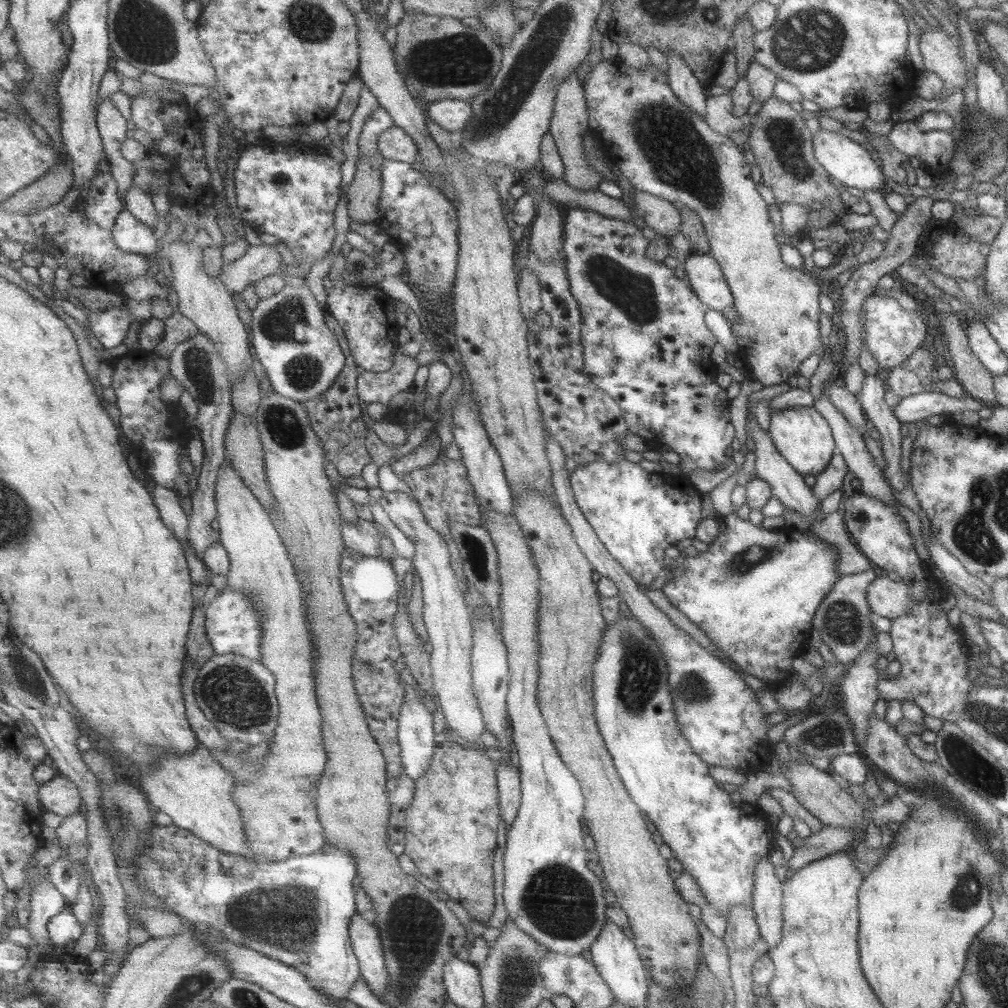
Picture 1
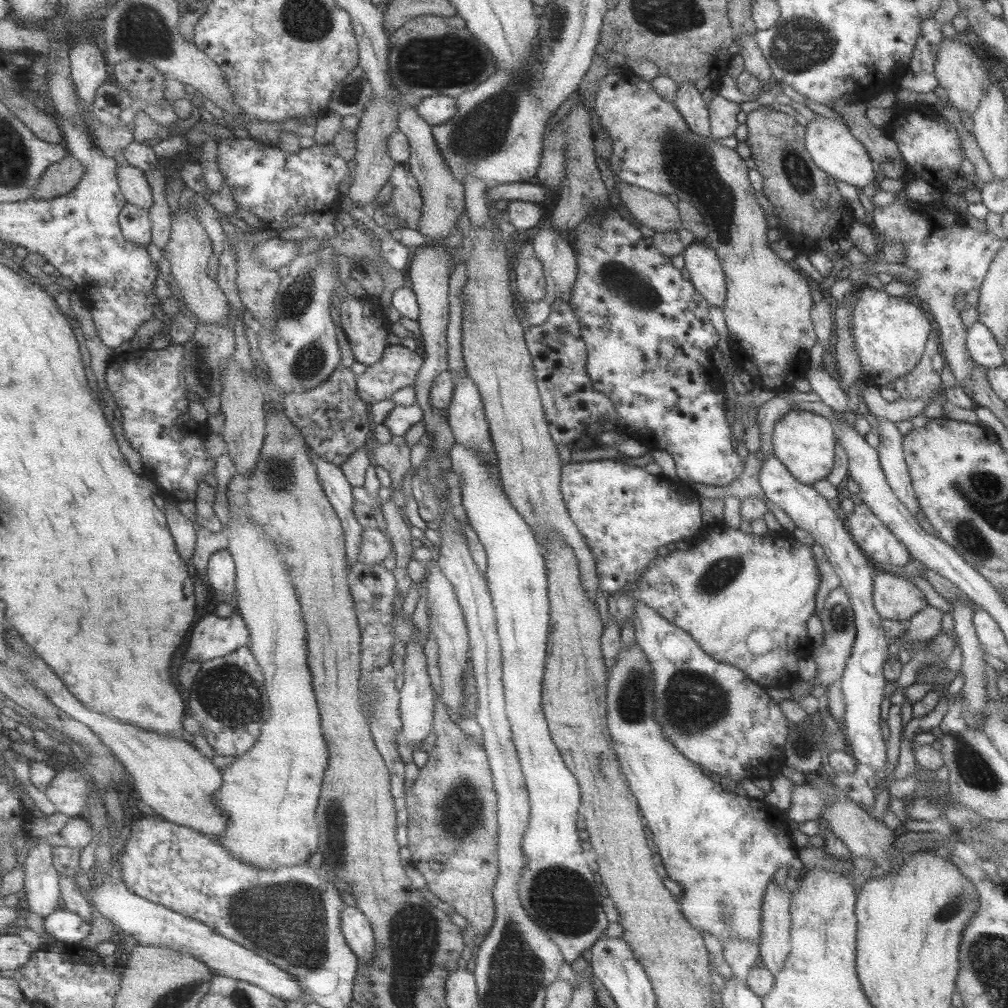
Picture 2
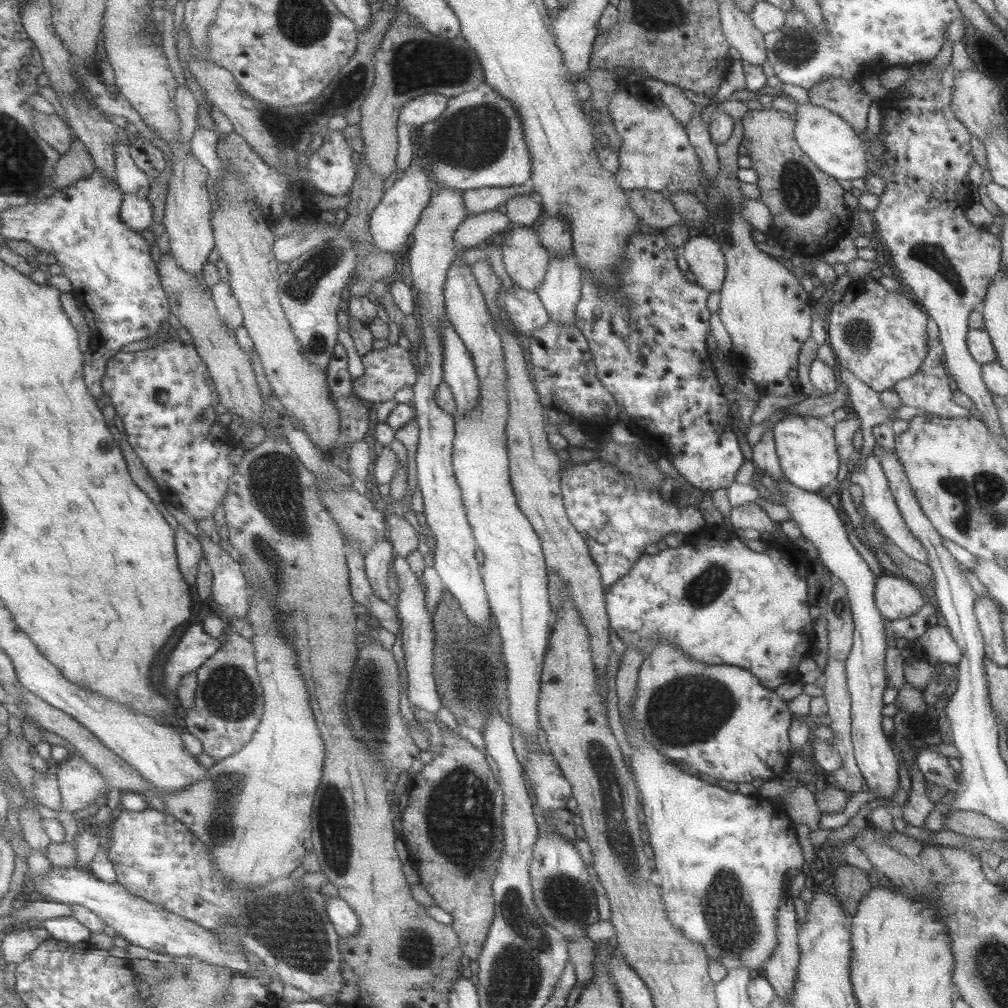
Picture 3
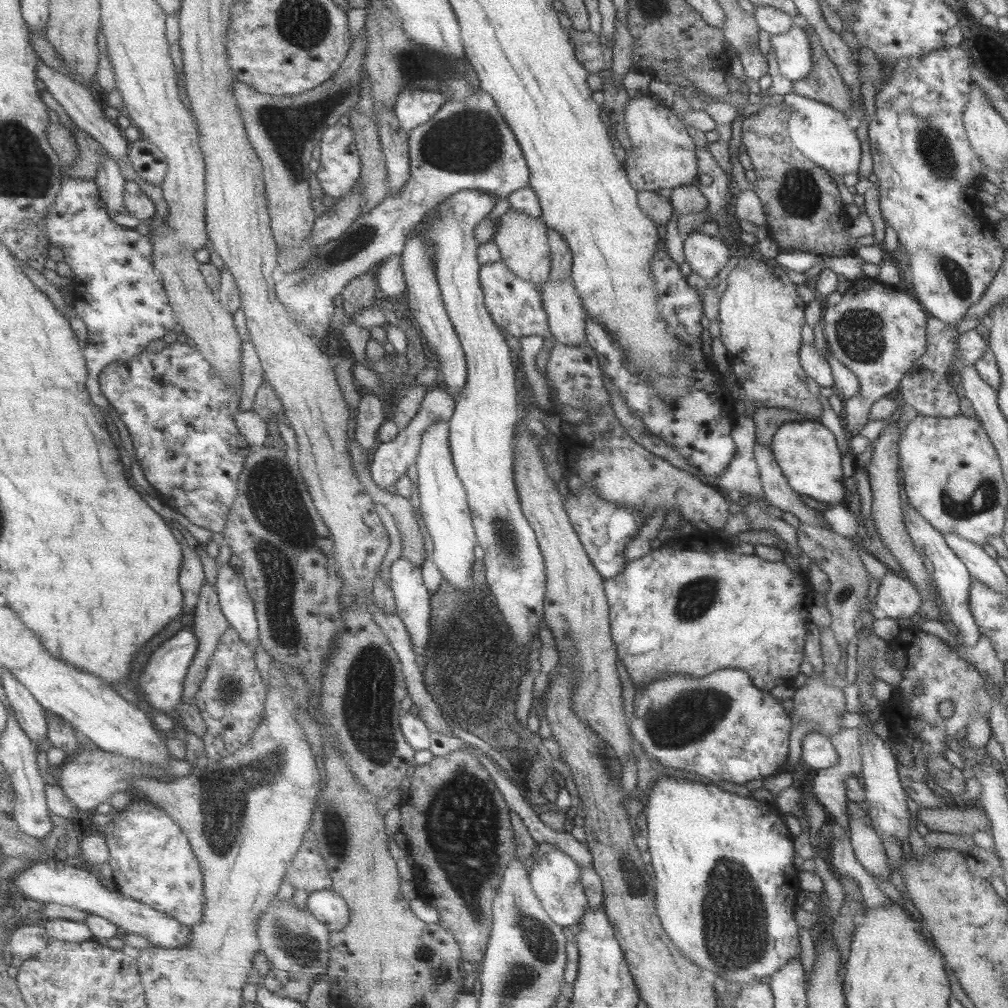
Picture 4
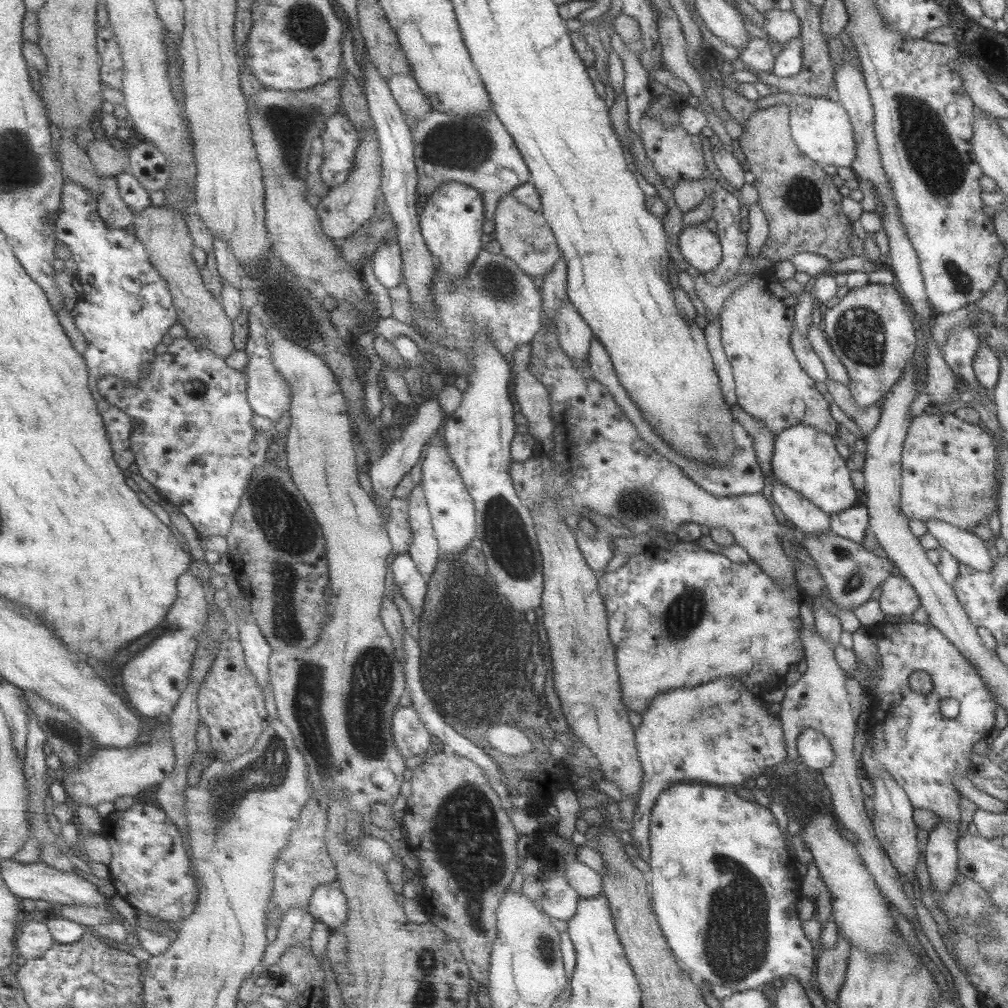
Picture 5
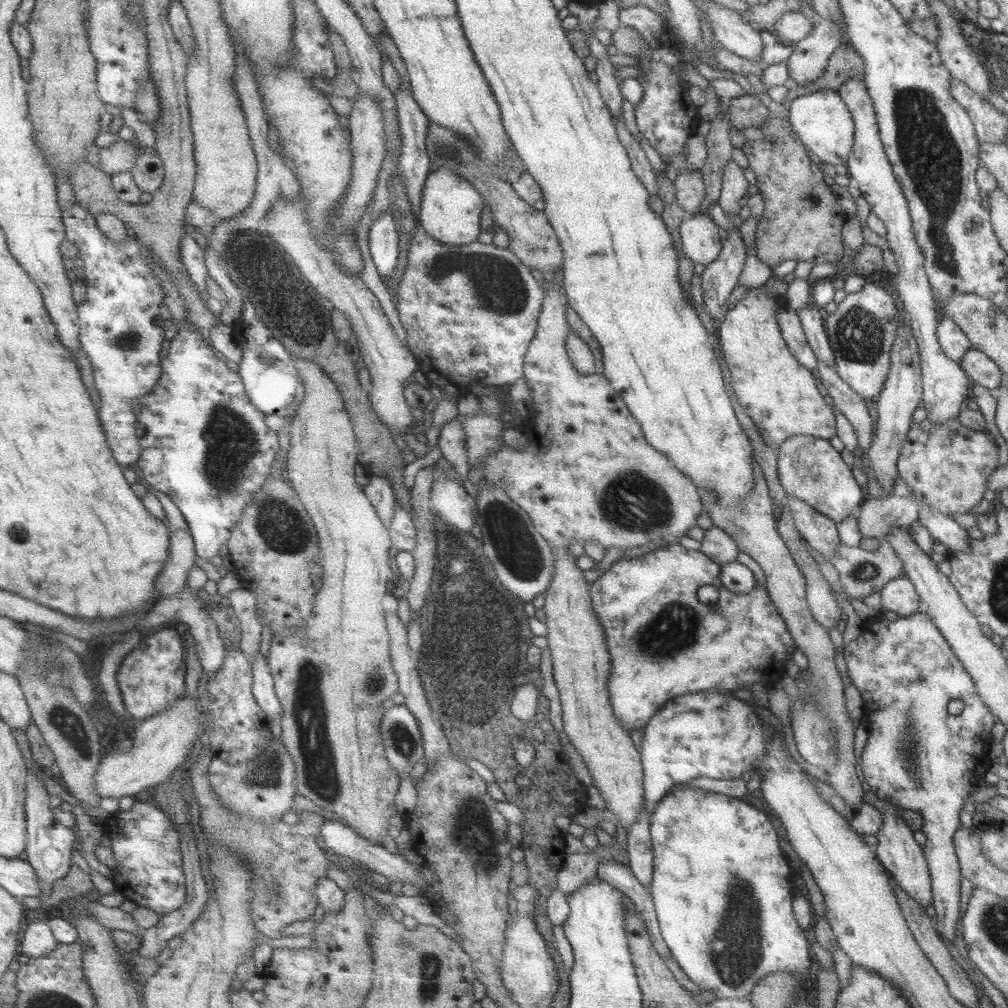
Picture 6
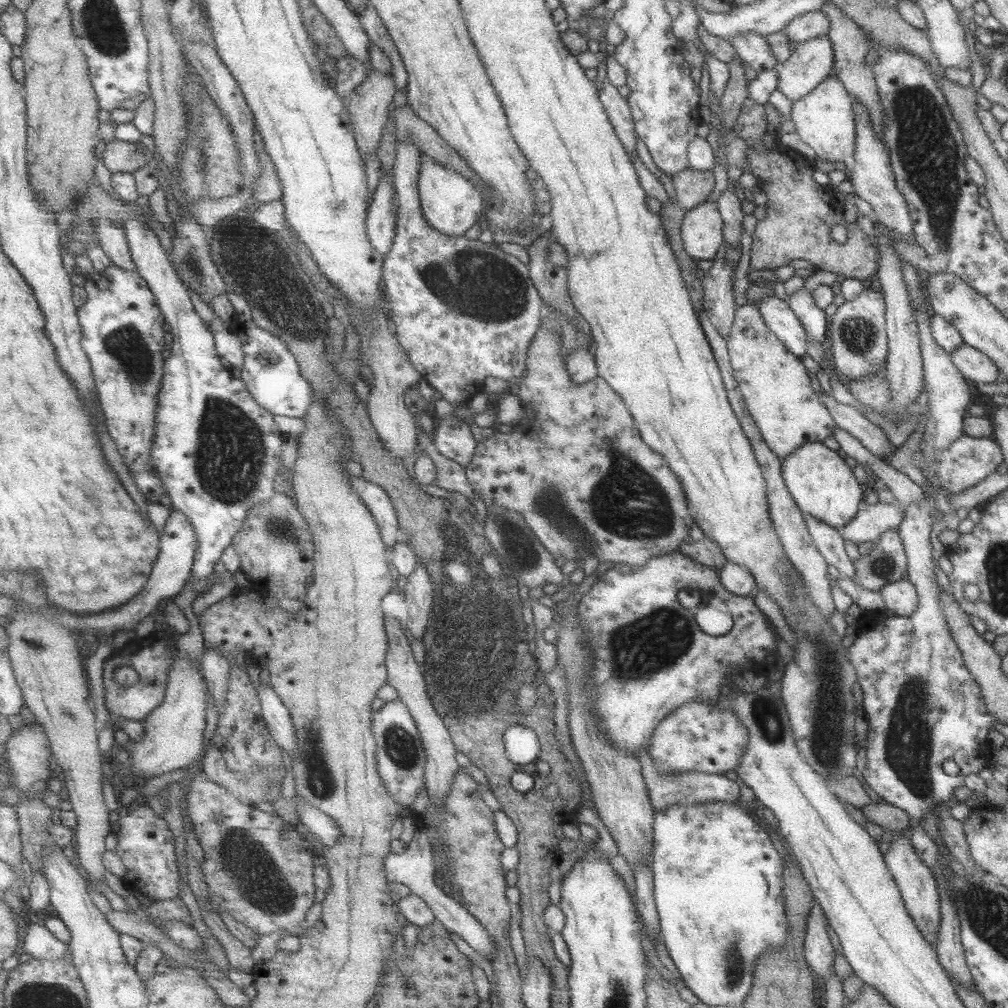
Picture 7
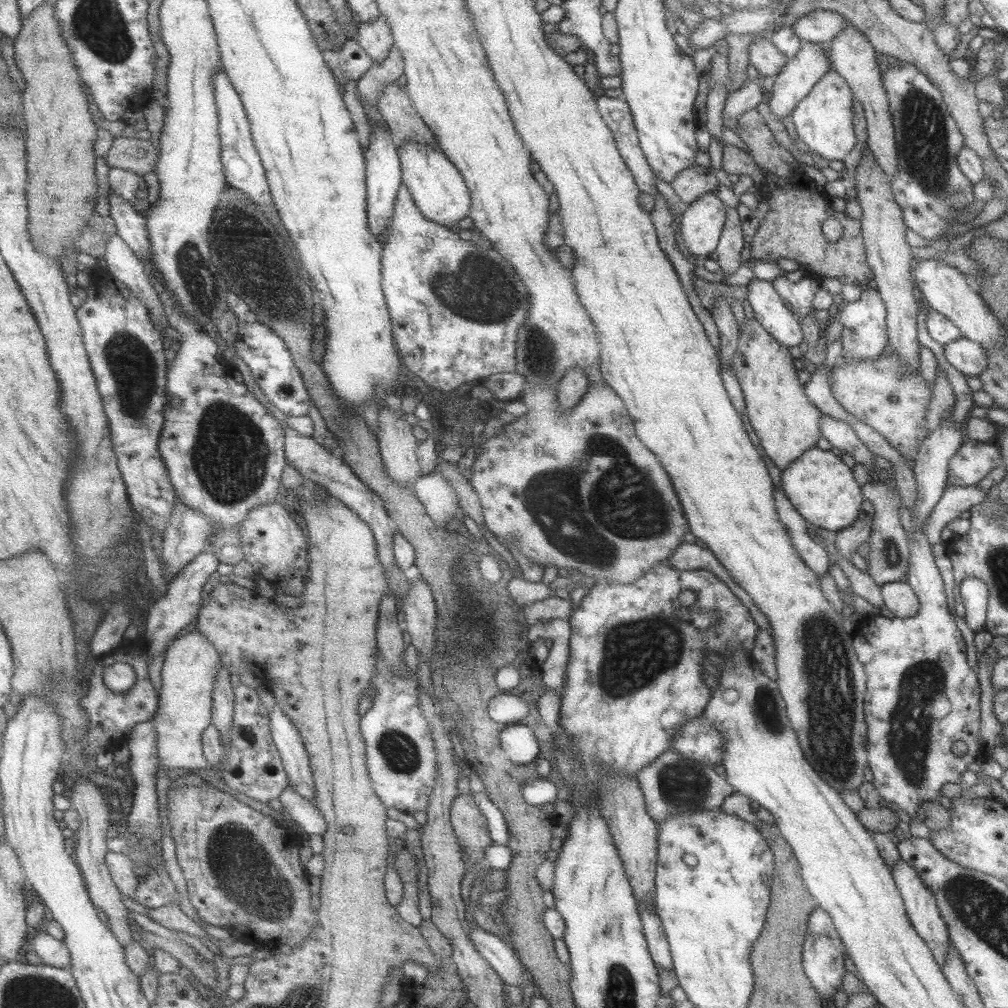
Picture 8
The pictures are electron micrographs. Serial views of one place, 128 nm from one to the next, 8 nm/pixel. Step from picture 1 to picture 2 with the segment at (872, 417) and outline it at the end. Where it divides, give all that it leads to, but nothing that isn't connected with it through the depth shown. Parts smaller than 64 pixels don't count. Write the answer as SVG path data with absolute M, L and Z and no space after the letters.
M876 418L879 444L876 448L878 462L885 480L895 497L905 508L917 517L920 512L917 498L912 490L911 480L902 452L903 436L897 431L895 422Z

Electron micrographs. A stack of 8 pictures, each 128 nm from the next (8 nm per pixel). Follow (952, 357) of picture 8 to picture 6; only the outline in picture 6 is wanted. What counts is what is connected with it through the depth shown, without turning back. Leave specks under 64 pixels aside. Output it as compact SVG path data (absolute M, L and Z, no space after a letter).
M969 349L958 362L969 380L983 386L985 389L996 391L1004 382L1004 377L999 367L977 349Z

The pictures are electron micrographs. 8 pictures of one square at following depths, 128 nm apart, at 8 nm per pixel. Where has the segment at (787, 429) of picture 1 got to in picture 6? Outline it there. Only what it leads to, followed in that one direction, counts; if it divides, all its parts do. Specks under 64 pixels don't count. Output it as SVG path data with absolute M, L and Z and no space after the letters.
M790 436L775 450L777 480L787 496L797 498L813 510L833 520L836 524L856 513L859 503L866 499L859 484L851 474L851 468L843 462L840 453L828 440L814 436Z

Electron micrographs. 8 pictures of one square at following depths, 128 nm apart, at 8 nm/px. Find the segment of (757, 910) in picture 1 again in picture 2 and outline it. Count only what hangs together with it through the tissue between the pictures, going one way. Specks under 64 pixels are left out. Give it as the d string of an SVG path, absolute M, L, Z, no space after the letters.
M770 880L761 905L761 937L758 950L759 964L765 966L774 978L783 969L781 965L785 963L785 956L789 955L791 949L789 907L789 891Z

